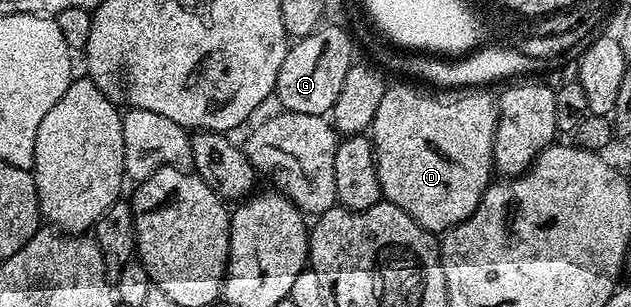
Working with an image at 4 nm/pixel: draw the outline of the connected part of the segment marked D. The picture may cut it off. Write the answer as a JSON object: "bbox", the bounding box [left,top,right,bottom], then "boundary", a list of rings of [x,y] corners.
{"bbox":[371,83,497,235],"boundary":[[[413,83],[393,84],[386,88],[383,100],[379,103],[378,110],[375,111],[375,119],[371,126],[371,140],[377,164],[377,174],[379,175],[381,196],[384,200],[395,203],[395,207],[407,211],[407,215],[411,215],[411,219],[415,219],[415,223],[419,223],[419,227],[423,227],[427,232],[434,235],[444,235],[453,230],[456,225],[463,224],[476,211],[486,189],[491,184],[489,176],[494,176],[495,173],[493,144],[495,143],[495,127],[497,126],[497,101],[494,98],[489,98],[485,94],[488,92],[485,91],[434,91],[428,87],[418,87]]]}

